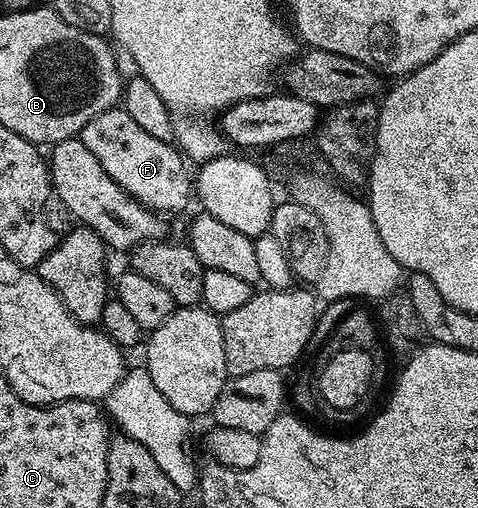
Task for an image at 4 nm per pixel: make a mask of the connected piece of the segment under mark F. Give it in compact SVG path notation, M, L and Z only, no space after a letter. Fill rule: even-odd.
M116 107L89 119L83 128L81 140L85 147L89 147L89 151L93 151L93 155L97 155L97 163L109 171L109 179L113 179L113 183L120 185L134 201L156 214L179 213L193 201L193 177L192 174L187 174L189 165L182 152L172 142L149 135L123 108Z

